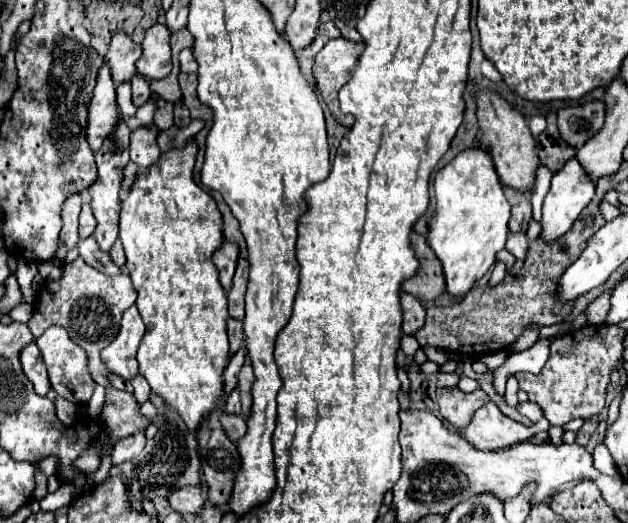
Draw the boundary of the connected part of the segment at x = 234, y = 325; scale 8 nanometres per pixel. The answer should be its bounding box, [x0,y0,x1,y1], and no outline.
[227,319,243,353]

